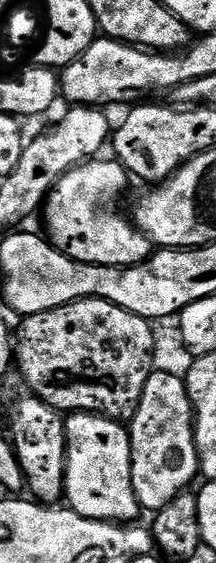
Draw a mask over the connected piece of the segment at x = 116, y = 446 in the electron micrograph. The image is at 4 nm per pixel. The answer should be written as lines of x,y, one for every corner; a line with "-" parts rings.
71,413
66,423
66,491
64,501
93,521
134,523
140,506
132,491
130,430
121,421
96,413

